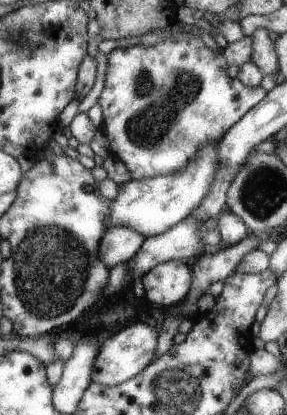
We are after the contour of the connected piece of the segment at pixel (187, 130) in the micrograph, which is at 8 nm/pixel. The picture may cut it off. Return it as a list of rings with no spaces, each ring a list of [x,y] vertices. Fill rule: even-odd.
[[[192,31],[180,32],[174,40],[164,40],[154,46],[138,44],[114,49],[107,58],[104,88],[98,100],[103,112],[101,129],[110,142],[110,154],[124,162],[133,179],[184,170],[194,154],[198,154],[208,142],[220,142],[224,134],[267,94],[261,86],[246,86],[238,78],[231,78],[223,50],[207,48]]]

